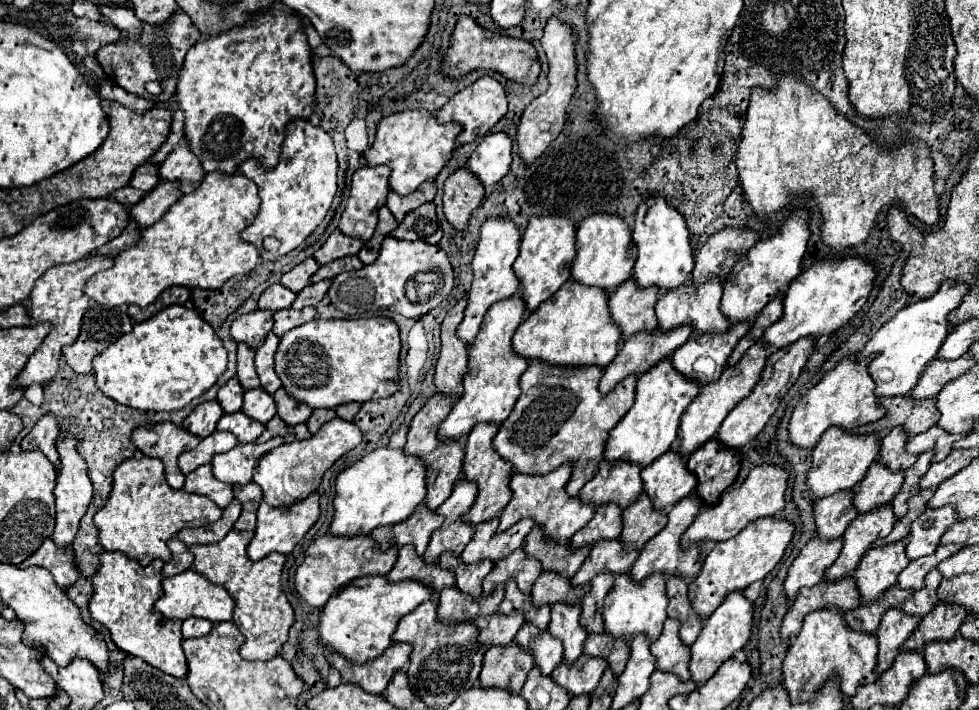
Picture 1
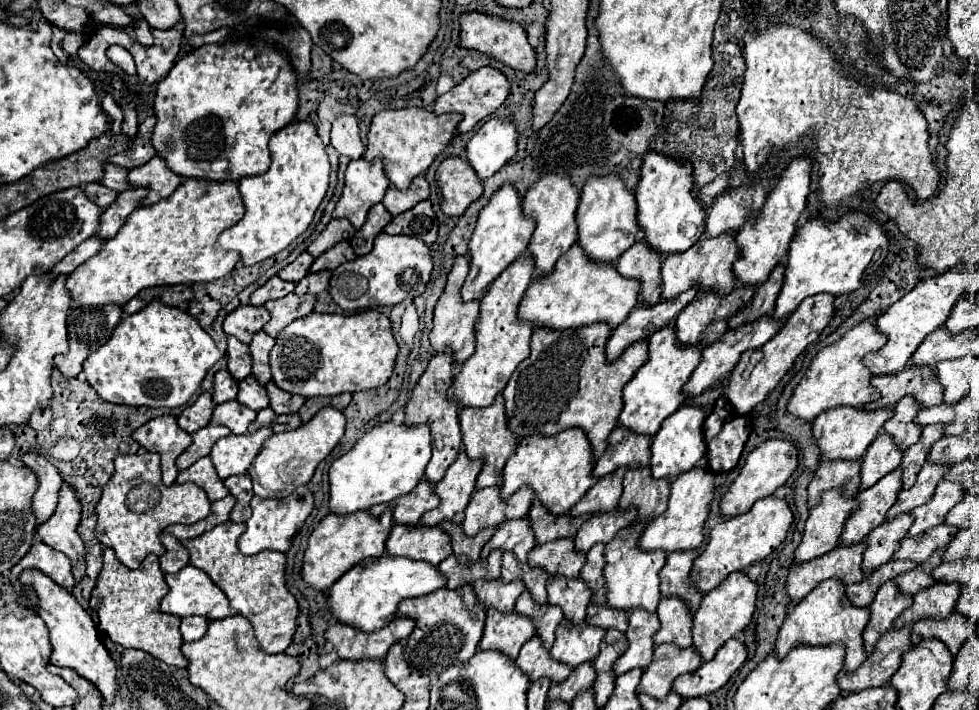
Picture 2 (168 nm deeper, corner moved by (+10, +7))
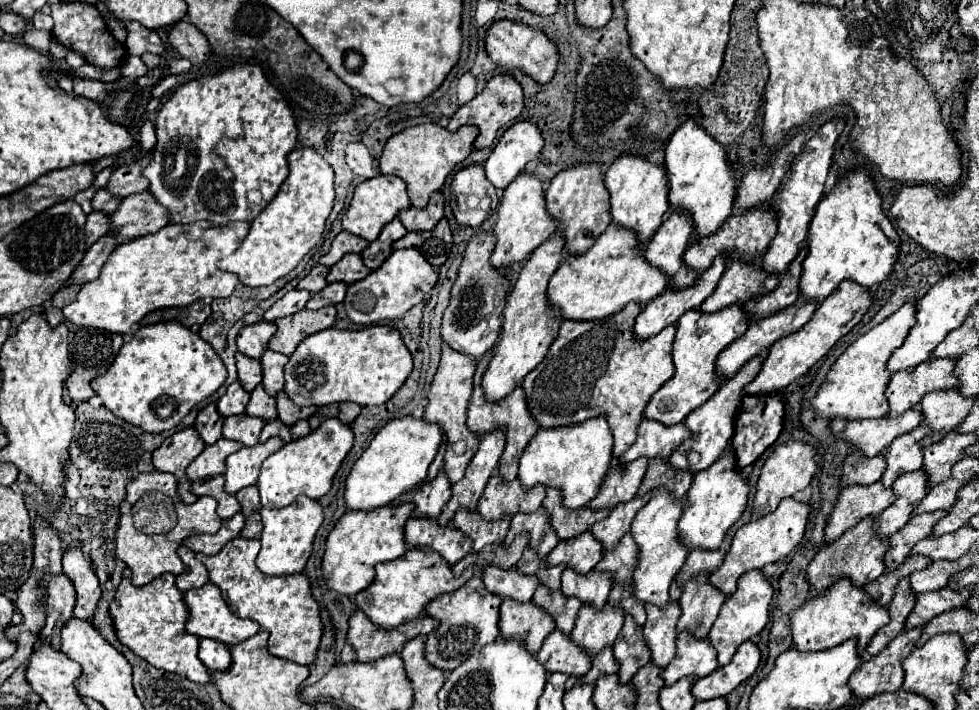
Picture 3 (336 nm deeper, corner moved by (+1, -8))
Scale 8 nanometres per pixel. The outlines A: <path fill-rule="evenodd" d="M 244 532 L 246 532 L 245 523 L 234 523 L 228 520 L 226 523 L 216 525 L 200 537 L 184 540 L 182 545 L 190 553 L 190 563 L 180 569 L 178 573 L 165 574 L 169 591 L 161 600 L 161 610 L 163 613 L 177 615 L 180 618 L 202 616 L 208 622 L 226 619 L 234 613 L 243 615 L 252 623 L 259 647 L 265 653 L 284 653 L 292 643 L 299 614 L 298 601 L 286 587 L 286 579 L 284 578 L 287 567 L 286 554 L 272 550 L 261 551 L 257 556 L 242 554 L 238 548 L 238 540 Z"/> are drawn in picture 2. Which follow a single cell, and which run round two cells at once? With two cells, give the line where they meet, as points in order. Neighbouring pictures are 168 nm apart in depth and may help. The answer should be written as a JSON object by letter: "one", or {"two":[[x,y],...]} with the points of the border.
{"A":{"two":[[188,564],[200,568],[209,577],[227,598],[229,607],[234,612]]}}

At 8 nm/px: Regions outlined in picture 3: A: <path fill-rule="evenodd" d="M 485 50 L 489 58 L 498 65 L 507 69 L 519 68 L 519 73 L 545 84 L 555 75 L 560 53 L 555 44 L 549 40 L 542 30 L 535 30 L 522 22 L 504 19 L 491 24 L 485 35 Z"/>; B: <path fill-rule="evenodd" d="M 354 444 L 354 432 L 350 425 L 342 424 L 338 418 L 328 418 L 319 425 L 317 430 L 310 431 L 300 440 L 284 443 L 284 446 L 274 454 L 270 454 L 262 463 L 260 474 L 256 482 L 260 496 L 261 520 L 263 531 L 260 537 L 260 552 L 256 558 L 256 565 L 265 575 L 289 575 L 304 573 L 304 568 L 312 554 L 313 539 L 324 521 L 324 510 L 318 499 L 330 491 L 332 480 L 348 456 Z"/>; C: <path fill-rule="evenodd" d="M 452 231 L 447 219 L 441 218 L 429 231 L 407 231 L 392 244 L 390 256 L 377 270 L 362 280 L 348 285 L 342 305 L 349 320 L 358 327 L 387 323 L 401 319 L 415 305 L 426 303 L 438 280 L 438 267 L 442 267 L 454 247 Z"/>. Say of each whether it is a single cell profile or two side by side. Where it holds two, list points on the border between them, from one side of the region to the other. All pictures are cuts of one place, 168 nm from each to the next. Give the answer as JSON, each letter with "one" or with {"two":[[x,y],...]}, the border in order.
{"A":"one","B":{"two":[[316,500],[306,495],[299,495],[292,502],[280,508],[262,508]]},"C":{"two":[[392,249],[414,247],[436,268]]}}

